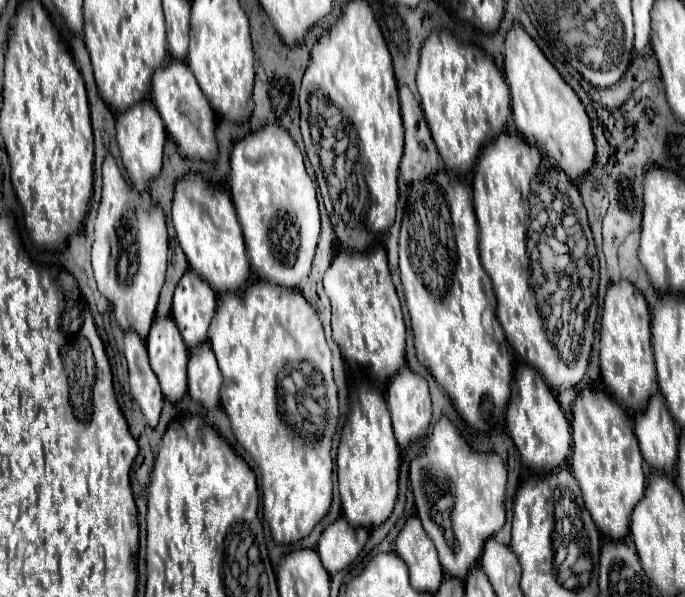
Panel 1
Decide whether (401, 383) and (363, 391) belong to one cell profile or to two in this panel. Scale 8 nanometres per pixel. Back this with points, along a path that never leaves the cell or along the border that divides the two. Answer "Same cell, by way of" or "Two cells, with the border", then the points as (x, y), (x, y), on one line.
Two cells, with the border (384, 390), (385, 399), (387, 399), (388, 410), (390, 410), (394, 436), (396, 437), (396, 442), (398, 443), (398, 446), (402, 450)

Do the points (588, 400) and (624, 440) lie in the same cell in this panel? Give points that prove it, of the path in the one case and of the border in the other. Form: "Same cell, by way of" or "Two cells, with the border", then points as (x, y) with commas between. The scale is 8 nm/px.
Same cell, by way of (611, 447), (624, 441)

